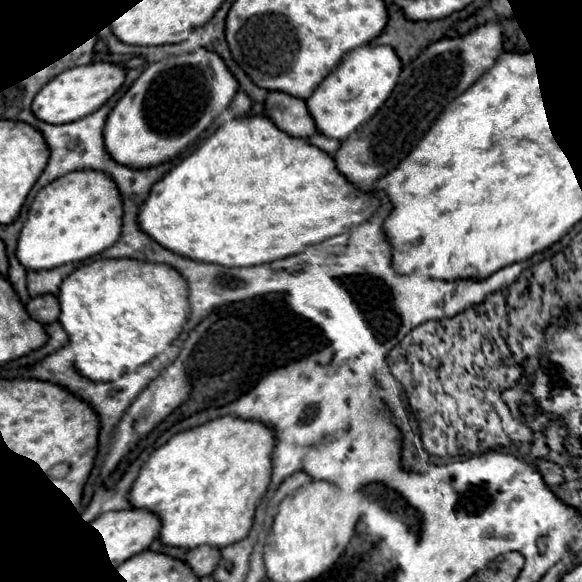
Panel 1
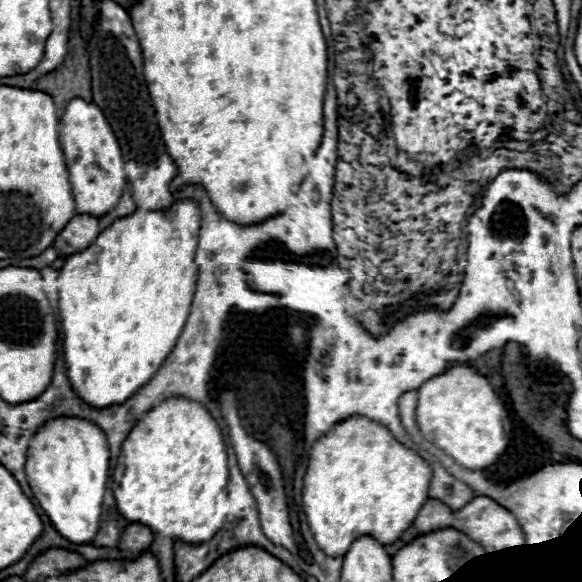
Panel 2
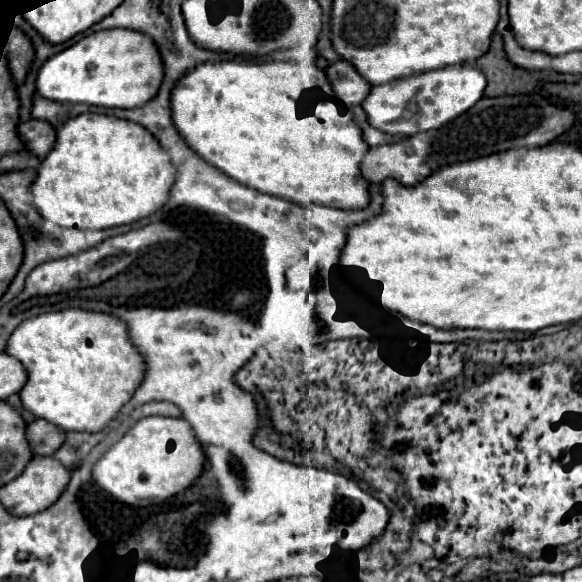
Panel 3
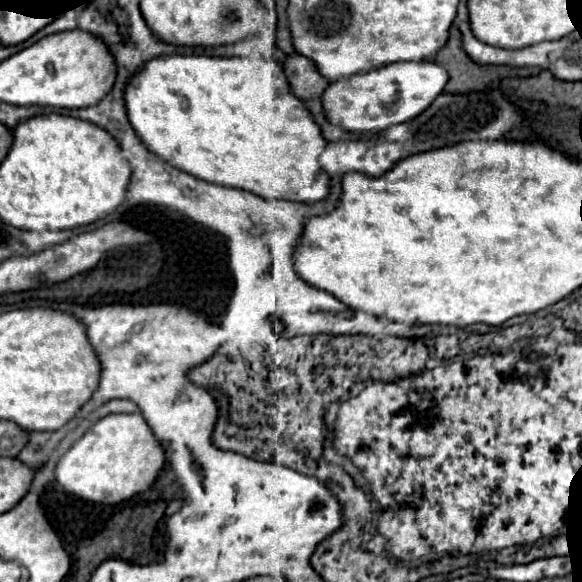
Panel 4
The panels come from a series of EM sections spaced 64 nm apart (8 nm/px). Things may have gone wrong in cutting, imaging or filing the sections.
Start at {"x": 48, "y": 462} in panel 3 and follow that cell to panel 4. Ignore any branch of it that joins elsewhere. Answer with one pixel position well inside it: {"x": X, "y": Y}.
{"x": 6, "y": 484}

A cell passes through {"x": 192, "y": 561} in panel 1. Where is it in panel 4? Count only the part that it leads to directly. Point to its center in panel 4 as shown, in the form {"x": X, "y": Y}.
{"x": 6, "y": 440}

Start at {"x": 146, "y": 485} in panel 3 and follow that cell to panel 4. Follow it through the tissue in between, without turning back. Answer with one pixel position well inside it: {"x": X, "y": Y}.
{"x": 118, "y": 458}

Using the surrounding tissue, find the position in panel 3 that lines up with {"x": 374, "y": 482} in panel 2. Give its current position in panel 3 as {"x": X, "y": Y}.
{"x": 90, "y": 381}

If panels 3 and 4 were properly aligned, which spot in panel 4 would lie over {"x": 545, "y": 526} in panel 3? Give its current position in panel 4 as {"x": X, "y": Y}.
{"x": 515, "y": 518}

